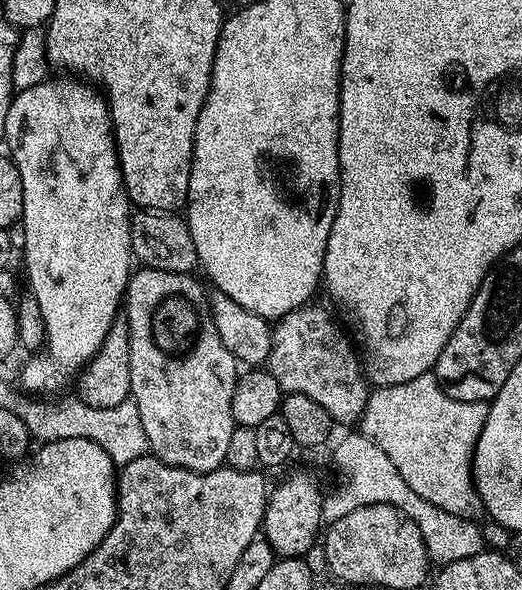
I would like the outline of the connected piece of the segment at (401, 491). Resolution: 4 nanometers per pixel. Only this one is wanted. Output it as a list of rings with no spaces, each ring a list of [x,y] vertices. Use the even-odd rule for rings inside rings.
[[[354,430],[334,446],[333,464],[341,468],[345,477],[341,480],[341,488],[335,489],[330,496],[328,493],[321,501],[321,518],[326,525],[334,524],[336,520],[343,518],[343,514],[351,514],[351,510],[355,510],[360,504],[390,504],[404,516],[411,518],[415,526],[419,526],[419,534],[423,534],[427,554],[434,565],[444,566],[463,558],[471,558],[486,547],[485,540],[481,537],[482,525],[478,521],[457,518],[415,494],[383,450],[360,431]]]

